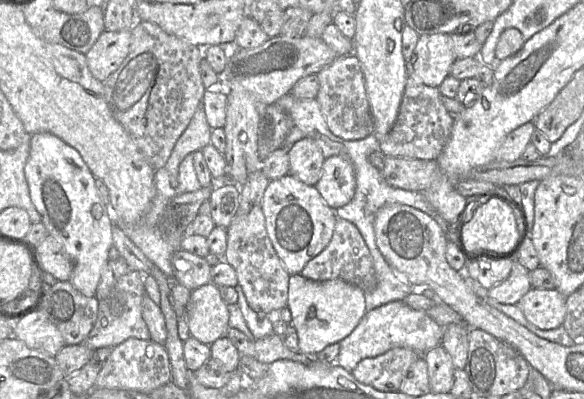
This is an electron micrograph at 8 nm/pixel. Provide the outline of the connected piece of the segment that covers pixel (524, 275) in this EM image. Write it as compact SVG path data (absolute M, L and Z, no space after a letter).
M518 259L513 260L509 276L488 290L488 296L502 304L517 304L532 288L529 270Z

